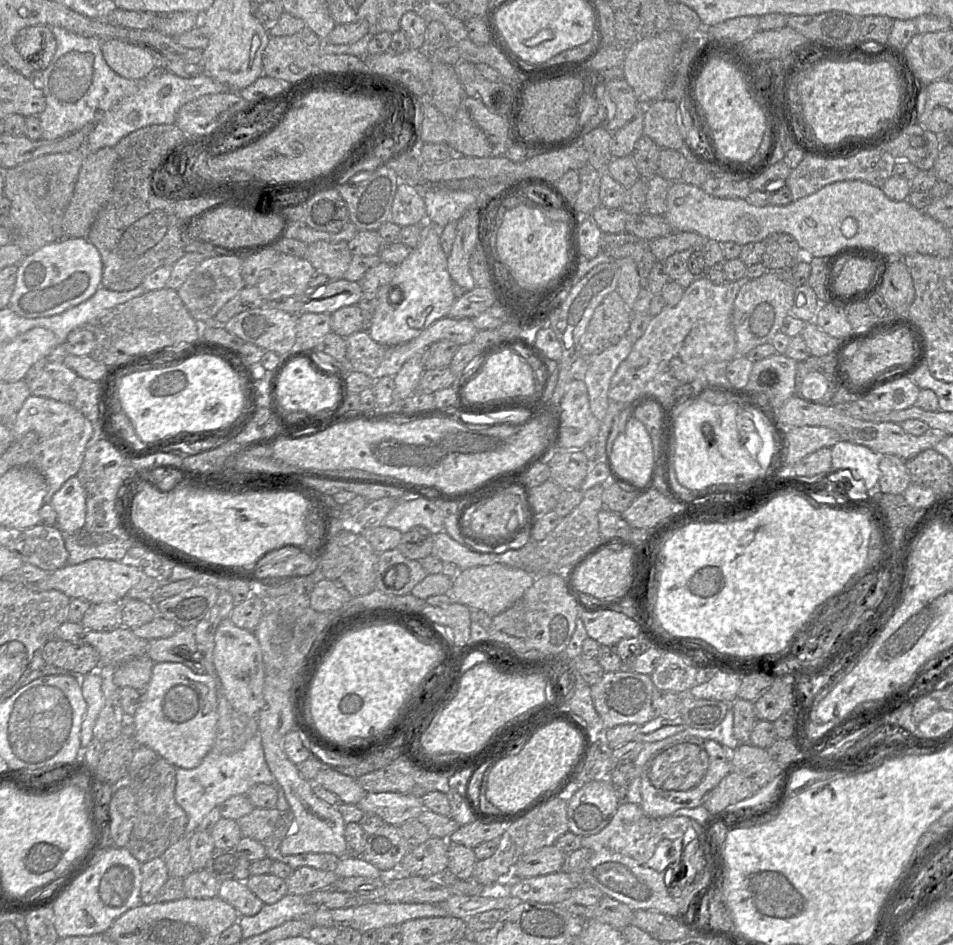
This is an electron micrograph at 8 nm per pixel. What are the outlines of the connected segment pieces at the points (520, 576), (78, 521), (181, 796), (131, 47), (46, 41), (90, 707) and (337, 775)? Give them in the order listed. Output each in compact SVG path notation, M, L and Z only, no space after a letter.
M495 563L460 570L452 581L453 599L468 606L471 610L482 610L494 617L507 610L518 601L532 586L535 576L524 569Z
M77 476L69 478L53 495L51 506L57 513L57 527L64 534L83 530L86 521L86 491Z
M258 734L233 754L219 755L210 751L197 767L193 769L177 768L175 800L188 818L184 836L190 836L196 831L203 818L213 808L221 805L230 797L246 795L256 784L275 784Z
M121 40L102 42L102 54L115 73L129 80L143 79L156 67L150 50Z
M45 25L21 29L14 38L13 44L22 58L37 72L49 66L57 48L51 28Z
M93 671L84 675L81 689L87 703L87 711L81 727L82 748L86 748L94 738L93 729L104 705L104 697L101 686L102 679L98 671Z
M331 769L319 771L313 784L333 792L344 804L357 805L367 793L357 779Z

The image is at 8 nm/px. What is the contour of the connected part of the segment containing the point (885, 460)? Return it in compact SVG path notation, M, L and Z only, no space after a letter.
M881 455L880 479L873 493L903 494L910 485L906 461L895 455Z

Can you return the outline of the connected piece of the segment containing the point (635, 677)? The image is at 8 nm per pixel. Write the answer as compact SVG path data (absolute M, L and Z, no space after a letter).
M632 669L604 672L601 679L591 686L593 705L599 716L599 731L623 724L643 725L655 718L653 691L651 675L637 673Z

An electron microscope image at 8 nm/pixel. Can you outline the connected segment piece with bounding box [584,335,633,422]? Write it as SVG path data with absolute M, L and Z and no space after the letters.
M623 337L617 344L587 358L584 383L587 387L590 410L601 422L608 408L608 391L619 365L631 352L633 342Z

